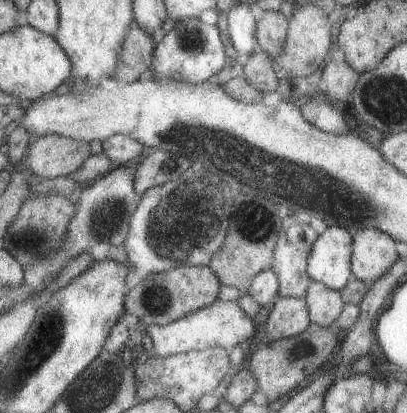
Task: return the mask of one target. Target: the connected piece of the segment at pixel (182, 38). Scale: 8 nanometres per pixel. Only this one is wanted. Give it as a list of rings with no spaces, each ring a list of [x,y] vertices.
[[[199,17],[180,20],[171,31],[163,33],[155,44],[152,61],[155,62],[153,77],[156,81],[184,80],[191,84],[206,82],[229,64],[218,25],[207,24]]]

